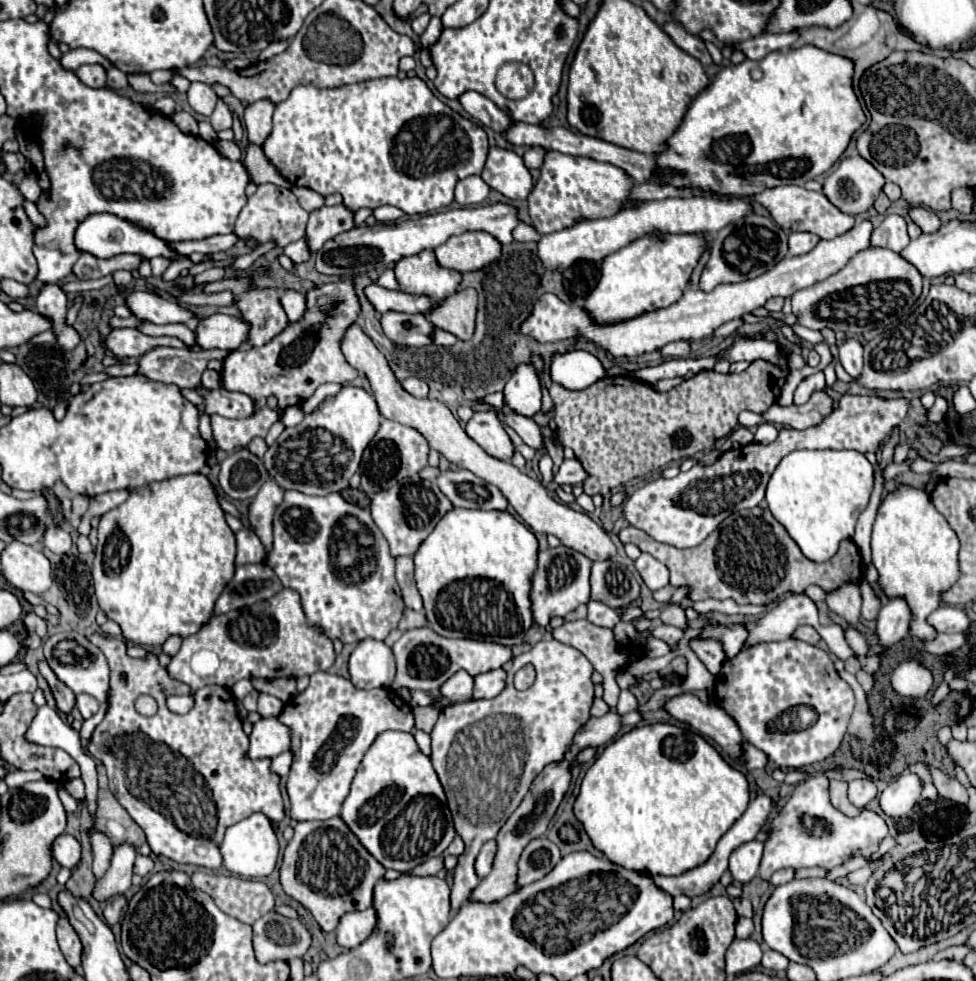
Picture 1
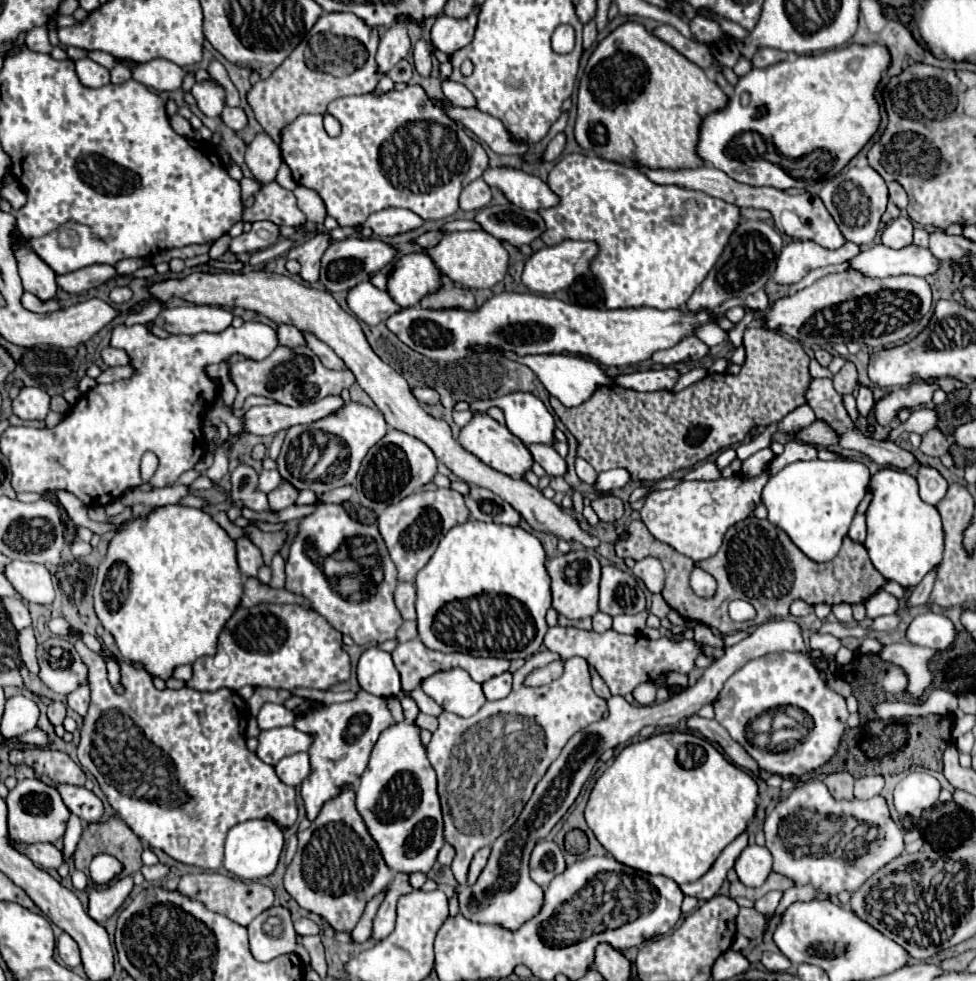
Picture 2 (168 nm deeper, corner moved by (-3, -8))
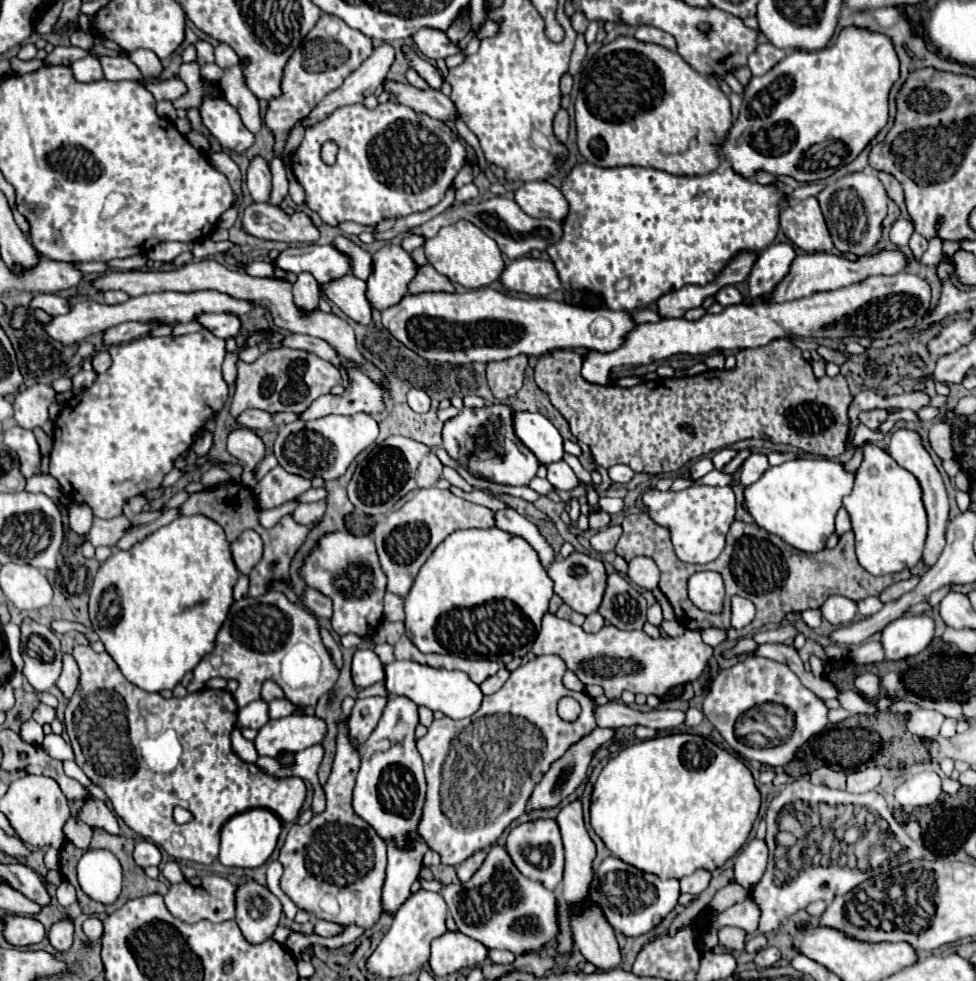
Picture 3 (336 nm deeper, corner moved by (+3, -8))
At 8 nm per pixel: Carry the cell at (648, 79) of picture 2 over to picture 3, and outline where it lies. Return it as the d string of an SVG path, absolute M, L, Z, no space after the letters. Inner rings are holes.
M617 36L613 42L601 46L597 50L597 54L587 62L585 70L583 70L583 78L581 78L581 90L577 94L575 100L575 126L577 126L577 146L581 156L601 168L613 168L613 166L643 166L643 168L655 168L655 170L663 170L669 174L677 174L677 176L697 176L697 174L709 174L713 172L713 168L719 166L719 154L717 154L717 146L723 142L723 138L727 136L729 128L731 128L731 106L727 96L719 90L717 84L709 82L703 74L699 74L697 70L693 70L677 52L667 50L659 44L649 44L649 42L639 42L633 36Z

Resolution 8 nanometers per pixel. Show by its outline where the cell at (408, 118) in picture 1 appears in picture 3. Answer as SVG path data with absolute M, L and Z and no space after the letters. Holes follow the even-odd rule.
M393 100L379 104L375 110L367 110L363 104L341 106L315 126L309 126L303 142L291 154L291 170L297 182L305 188L307 206L317 212L319 218L329 226L337 226L345 220L373 226L383 218L425 212L443 200L445 190L453 184L453 178L467 162L469 158L465 146L445 122L433 120L427 114L417 114L409 106ZM325 140L333 140L339 146L337 162L333 166L323 164L319 156Z

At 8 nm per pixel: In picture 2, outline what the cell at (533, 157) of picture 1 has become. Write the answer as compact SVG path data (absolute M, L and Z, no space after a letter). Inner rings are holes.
M559 132L551 142L549 142L549 146L547 146L547 150L545 150L545 156L543 156L543 160L555 160L561 152L563 152L563 148L565 148L565 132Z

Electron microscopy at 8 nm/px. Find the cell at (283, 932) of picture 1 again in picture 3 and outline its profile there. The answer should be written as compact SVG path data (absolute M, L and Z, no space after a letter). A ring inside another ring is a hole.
M253 880L239 886L235 920L247 942L255 946L271 940L281 914L281 902L265 886Z

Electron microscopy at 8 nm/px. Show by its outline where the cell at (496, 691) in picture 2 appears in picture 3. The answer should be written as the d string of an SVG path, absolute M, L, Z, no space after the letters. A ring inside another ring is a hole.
M501 668L495 676L489 676L489 678L481 684L481 692L483 692L483 694L495 694L495 692L505 684L507 678L509 678L509 672L507 672L505 668Z

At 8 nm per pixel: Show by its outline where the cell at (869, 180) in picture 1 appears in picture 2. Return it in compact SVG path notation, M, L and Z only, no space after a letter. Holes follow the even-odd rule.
M867 166L867 168L847 168L839 176L831 178L821 188L819 198L823 200L825 208L833 216L843 238L857 244L857 246L867 246L877 236L879 222L881 222L881 216L887 208L889 194L887 194L885 180L871 166Z

